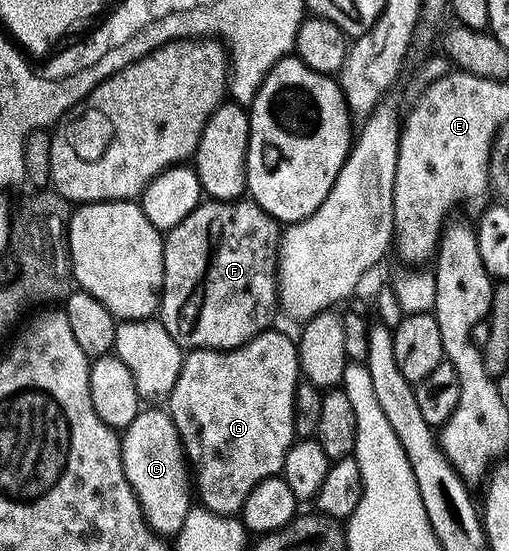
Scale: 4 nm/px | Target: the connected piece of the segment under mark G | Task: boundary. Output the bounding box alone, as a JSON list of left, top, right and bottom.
[167,328,301,516]

